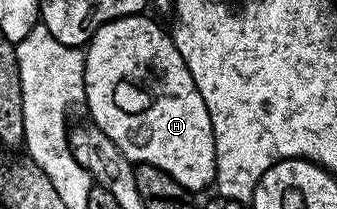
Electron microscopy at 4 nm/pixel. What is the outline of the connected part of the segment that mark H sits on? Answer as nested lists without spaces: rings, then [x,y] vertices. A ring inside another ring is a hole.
[[[146,16],[118,17],[104,23],[85,46],[84,106],[90,112],[89,120],[120,147],[131,163],[160,167],[160,171],[168,171],[176,183],[191,191],[211,188],[216,175],[216,143],[208,107],[204,107],[204,99],[200,99],[180,51],[176,51],[173,36]]]

